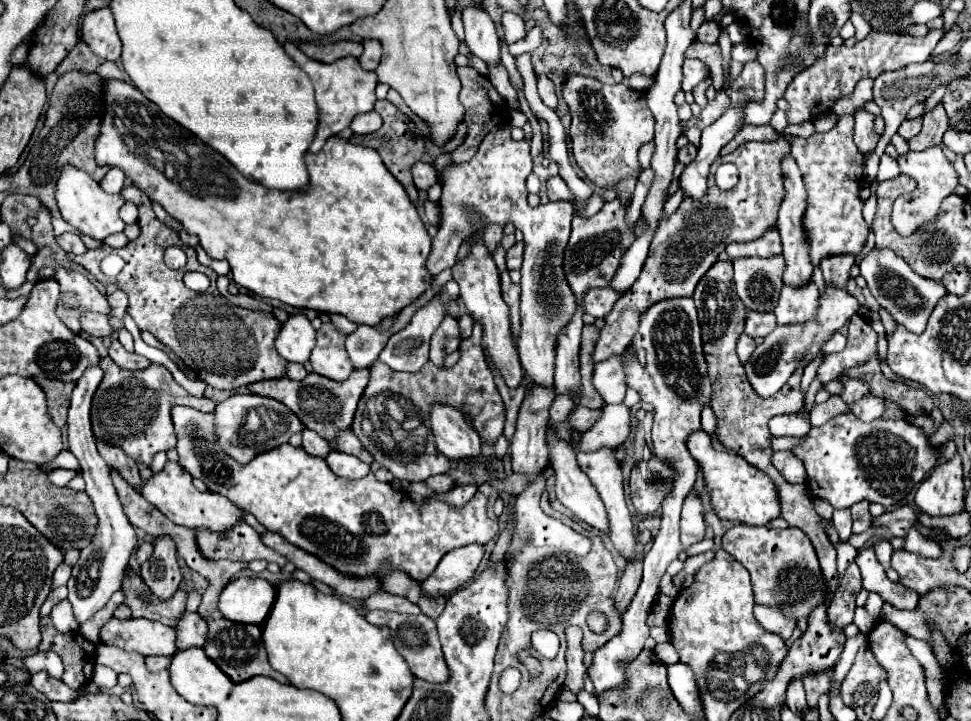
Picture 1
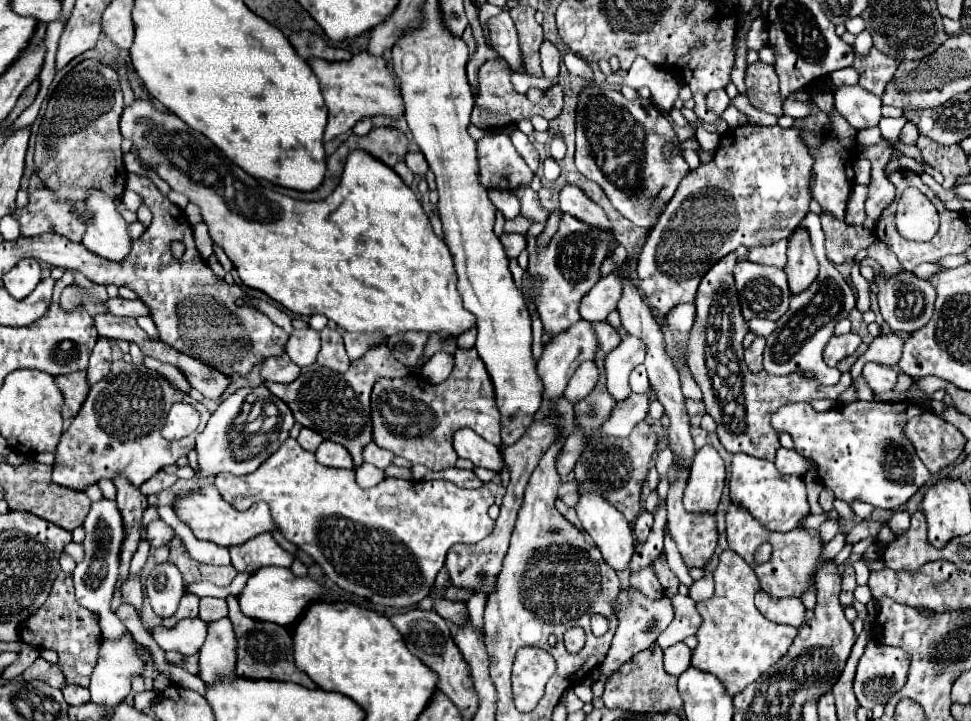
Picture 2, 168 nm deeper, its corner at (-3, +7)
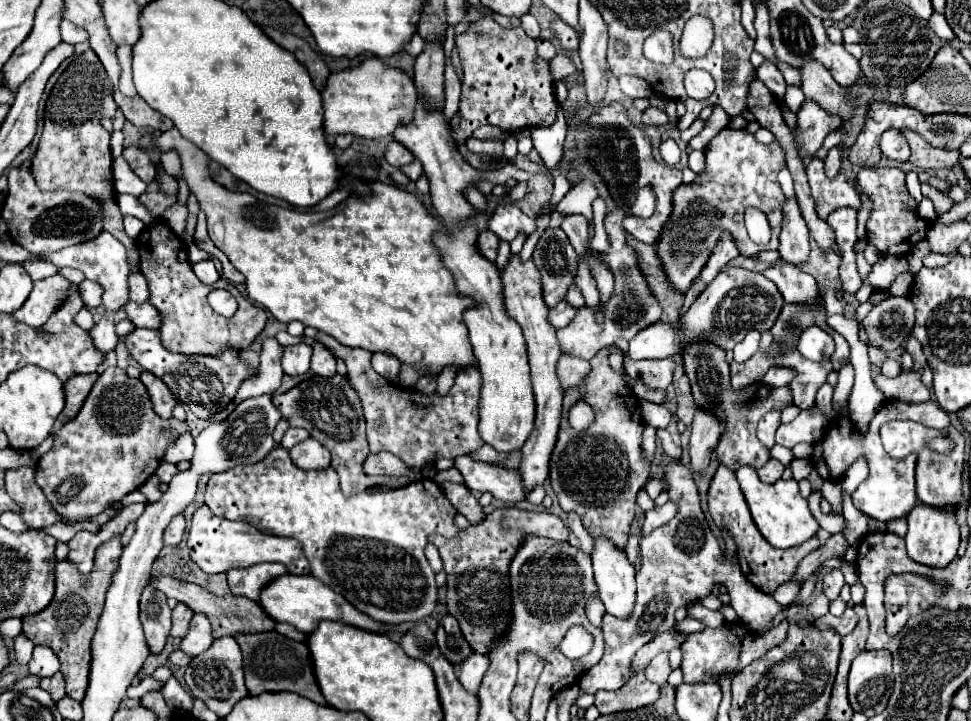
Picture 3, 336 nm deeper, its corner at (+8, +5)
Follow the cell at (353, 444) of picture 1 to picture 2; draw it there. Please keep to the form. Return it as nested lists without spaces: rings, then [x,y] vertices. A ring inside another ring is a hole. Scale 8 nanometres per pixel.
[[[371,442],[371,444],[363,450],[363,458],[365,458],[365,462],[369,462],[369,464],[381,468],[381,470],[385,470],[385,468],[393,462],[395,454],[393,454],[391,450],[383,450],[383,448],[379,448],[379,446],[375,446],[375,444]]]

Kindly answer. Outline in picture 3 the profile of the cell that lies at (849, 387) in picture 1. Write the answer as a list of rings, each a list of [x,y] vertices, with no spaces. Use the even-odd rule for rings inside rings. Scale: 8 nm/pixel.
[[[914,372],[900,374],[896,378],[888,378],[884,374],[874,378],[876,386],[886,394],[886,398],[902,400],[902,402],[924,402],[930,400],[930,390],[920,382],[920,376]]]

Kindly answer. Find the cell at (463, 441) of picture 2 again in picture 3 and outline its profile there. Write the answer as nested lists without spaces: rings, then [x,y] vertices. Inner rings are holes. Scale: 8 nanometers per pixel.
[[[456,456],[454,466],[462,472],[464,484],[470,490],[492,492],[504,502],[520,502],[524,498],[524,486],[518,470],[508,470],[490,462],[472,460],[472,456]]]

